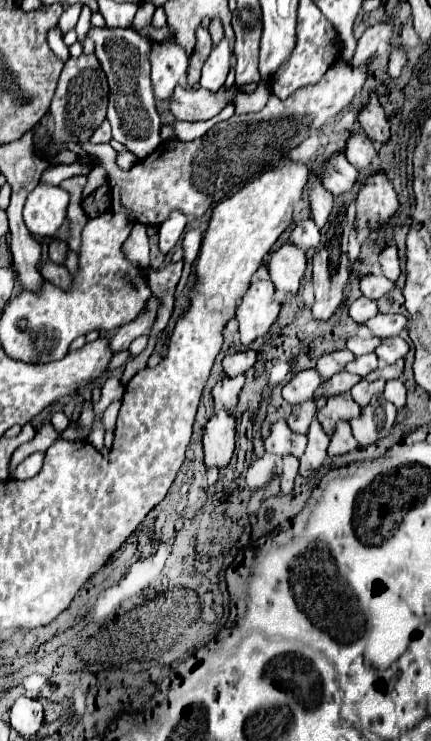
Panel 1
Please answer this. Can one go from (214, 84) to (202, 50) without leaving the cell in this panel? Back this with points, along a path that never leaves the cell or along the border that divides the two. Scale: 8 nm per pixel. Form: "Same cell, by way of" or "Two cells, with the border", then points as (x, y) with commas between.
Two cells, with the border (199, 84), (204, 63), (208, 60), (208, 57), (210, 56), (212, 49), (214, 48), (214, 44)

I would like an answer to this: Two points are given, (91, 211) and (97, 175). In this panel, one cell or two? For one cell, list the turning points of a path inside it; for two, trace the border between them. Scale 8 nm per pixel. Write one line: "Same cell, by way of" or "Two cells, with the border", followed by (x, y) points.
Two cells, with the border (82, 202), (85, 199), (87, 199), (92, 193), (94, 193), (94, 191), (96, 191), (98, 187), (107, 184)

